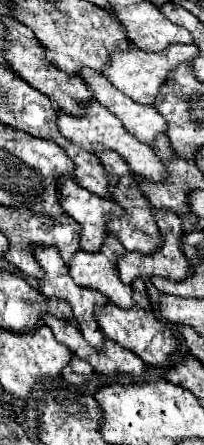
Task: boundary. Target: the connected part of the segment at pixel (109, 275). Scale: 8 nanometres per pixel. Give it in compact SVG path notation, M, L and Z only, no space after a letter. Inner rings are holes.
M108 232L102 242L102 250L94 254L78 250L74 258L68 262L68 272L74 278L74 282L78 282L78 286L98 290L114 304L130 308L134 304L132 288L118 278L116 270L116 260L118 256L122 256L122 252L126 252L124 246L112 232Z

